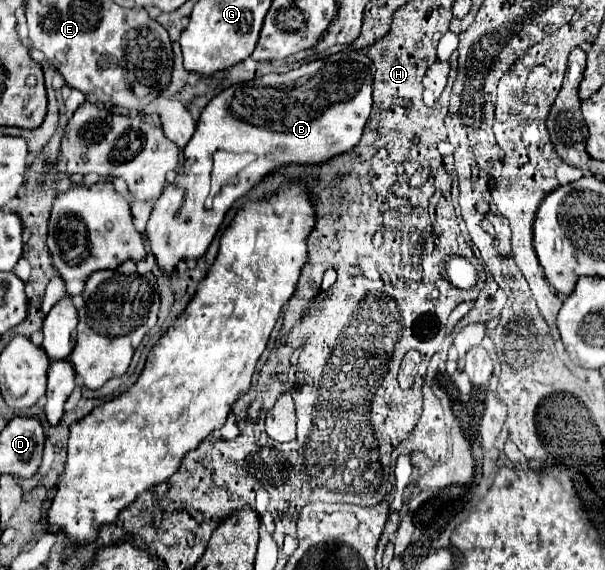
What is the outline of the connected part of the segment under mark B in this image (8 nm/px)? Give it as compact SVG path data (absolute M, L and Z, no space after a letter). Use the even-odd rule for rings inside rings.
M349 48L285 74L265 74L249 82L233 84L209 100L193 138L183 150L183 160L177 168L179 176L175 176L155 200L147 222L151 252L159 268L173 272L179 260L201 258L231 204L271 170L291 162L319 164L353 148L371 112L373 76L375 66L371 58L361 50ZM217 150L253 152L257 160L239 172L235 184L221 186L221 192L213 198L213 208L207 210L205 198L209 196L211 156Z

